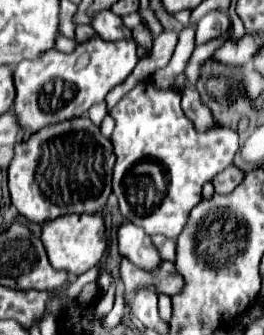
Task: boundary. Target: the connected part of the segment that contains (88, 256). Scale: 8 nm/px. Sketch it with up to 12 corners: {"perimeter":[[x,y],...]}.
{"perimeter":[[63,215],[43,223],[55,269],[81,275],[105,251],[103,217]]}

